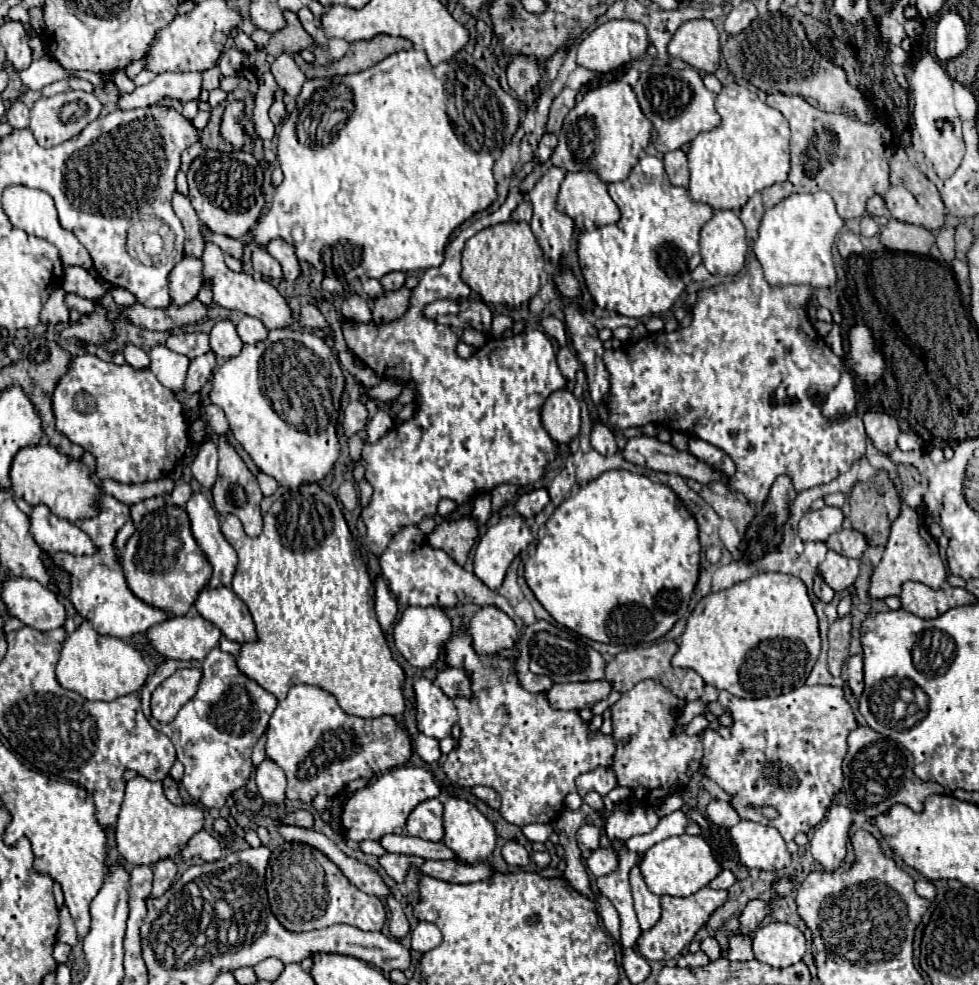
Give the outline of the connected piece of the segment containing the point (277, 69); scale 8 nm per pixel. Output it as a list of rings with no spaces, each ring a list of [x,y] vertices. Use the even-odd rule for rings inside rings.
[[[283,53],[279,57],[275,57],[275,61],[271,63],[271,73],[277,81],[277,85],[287,93],[287,95],[299,95],[303,83],[307,81],[303,71],[297,67],[297,63],[293,61],[291,55]]]

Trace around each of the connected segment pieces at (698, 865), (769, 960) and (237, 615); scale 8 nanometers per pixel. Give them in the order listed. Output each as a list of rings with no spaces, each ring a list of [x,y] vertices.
[[[679,835],[679,837],[669,837],[661,843],[655,843],[645,851],[645,855],[639,861],[639,869],[643,873],[643,879],[651,893],[663,897],[663,895],[673,895],[673,897],[687,897],[705,887],[711,879],[717,877],[721,871],[717,861],[713,859],[711,847],[701,839],[701,837],[691,837],[691,835]]]
[[[769,923],[753,935],[755,959],[775,969],[795,965],[805,953],[803,933],[789,923]]]
[[[205,587],[195,601],[195,609],[203,619],[217,625],[227,639],[235,643],[255,639],[255,625],[249,615],[249,609],[233,593],[231,587],[217,587],[217,589]]]

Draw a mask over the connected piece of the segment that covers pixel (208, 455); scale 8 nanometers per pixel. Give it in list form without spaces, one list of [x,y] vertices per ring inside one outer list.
[[[207,433],[199,445],[199,451],[191,463],[191,473],[205,489],[213,487],[217,479],[217,441],[211,433]]]

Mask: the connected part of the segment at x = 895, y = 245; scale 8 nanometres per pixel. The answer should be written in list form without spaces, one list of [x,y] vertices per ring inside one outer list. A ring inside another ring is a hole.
[[[889,219],[889,223],[879,233],[879,239],[891,251],[905,251],[905,253],[919,253],[919,255],[927,255],[935,241],[931,231],[897,219]]]

